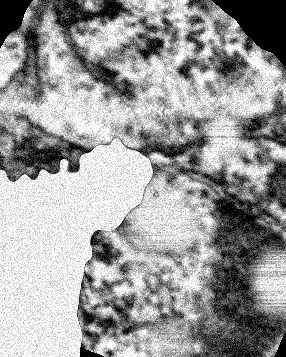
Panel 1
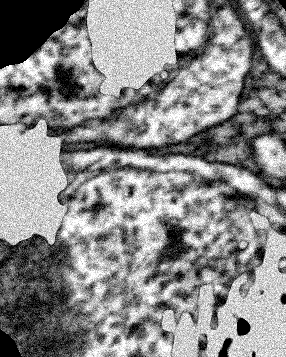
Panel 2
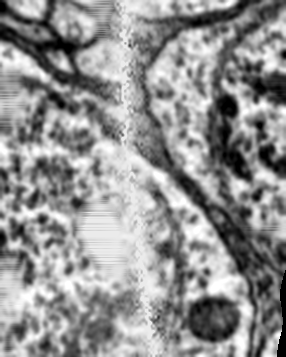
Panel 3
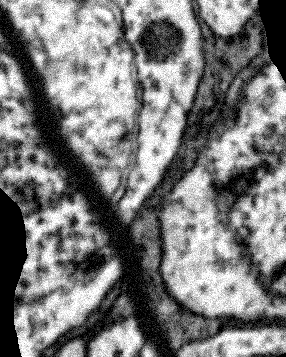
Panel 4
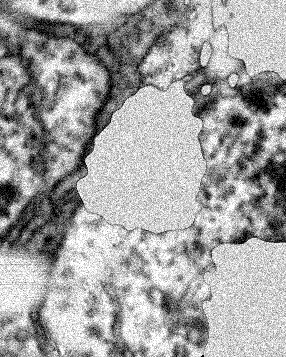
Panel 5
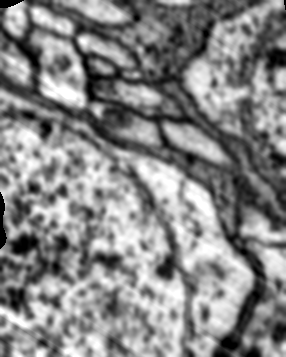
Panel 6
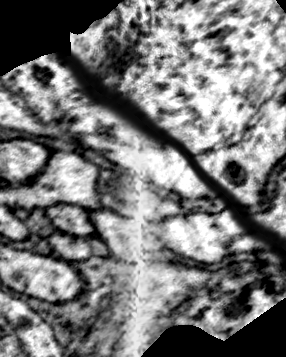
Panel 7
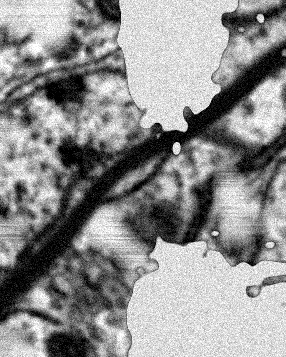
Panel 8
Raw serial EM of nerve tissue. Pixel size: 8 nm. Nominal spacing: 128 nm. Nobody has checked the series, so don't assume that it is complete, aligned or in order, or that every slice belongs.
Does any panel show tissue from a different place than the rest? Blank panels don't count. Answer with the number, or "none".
8

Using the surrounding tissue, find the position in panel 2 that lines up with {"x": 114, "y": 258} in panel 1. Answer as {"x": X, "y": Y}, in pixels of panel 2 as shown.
{"x": 166, "y": 256}

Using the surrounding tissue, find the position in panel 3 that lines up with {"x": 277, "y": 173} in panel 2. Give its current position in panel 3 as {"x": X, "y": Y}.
{"x": 63, "y": 62}

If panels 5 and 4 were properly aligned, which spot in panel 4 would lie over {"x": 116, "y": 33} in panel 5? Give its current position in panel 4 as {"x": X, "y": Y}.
{"x": 189, "y": 333}

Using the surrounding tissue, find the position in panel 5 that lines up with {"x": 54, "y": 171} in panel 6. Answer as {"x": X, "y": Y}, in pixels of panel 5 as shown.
{"x": 232, "y": 149}

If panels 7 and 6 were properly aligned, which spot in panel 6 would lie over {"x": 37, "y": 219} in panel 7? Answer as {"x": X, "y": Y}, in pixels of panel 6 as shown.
{"x": 93, "y": 57}

